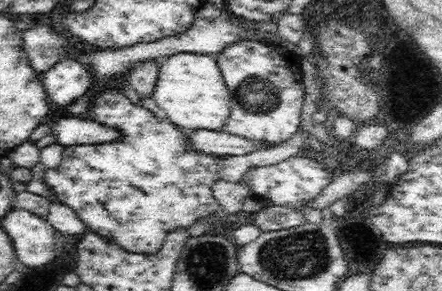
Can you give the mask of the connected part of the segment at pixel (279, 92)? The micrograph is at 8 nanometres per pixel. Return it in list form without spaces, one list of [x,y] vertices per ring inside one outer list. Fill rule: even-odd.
[[[244,39],[224,46],[224,49],[221,49],[216,55],[216,60],[224,75],[232,111],[223,131],[246,139],[253,139],[253,141],[265,141],[268,148],[270,145],[280,145],[295,135],[301,125],[300,111],[302,111],[302,103],[305,100],[305,88],[300,72],[302,59],[296,52],[288,51],[274,43]]]

